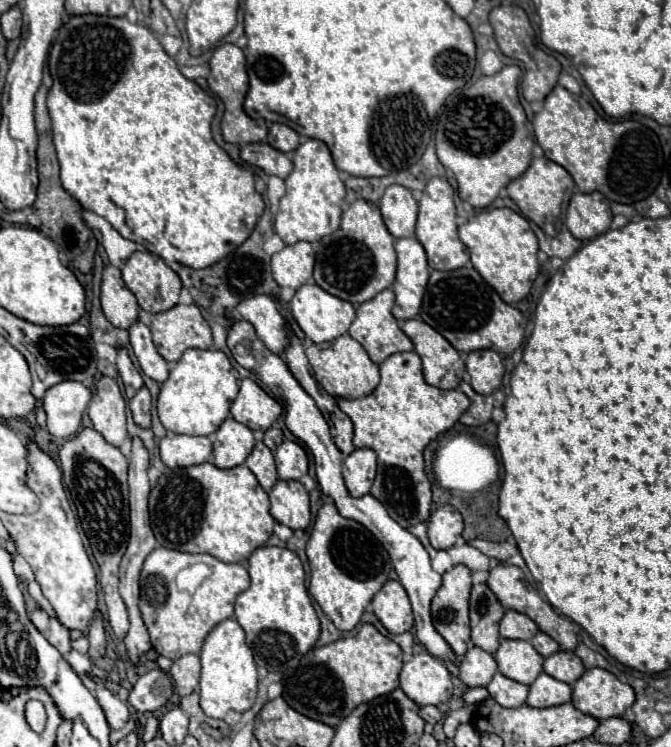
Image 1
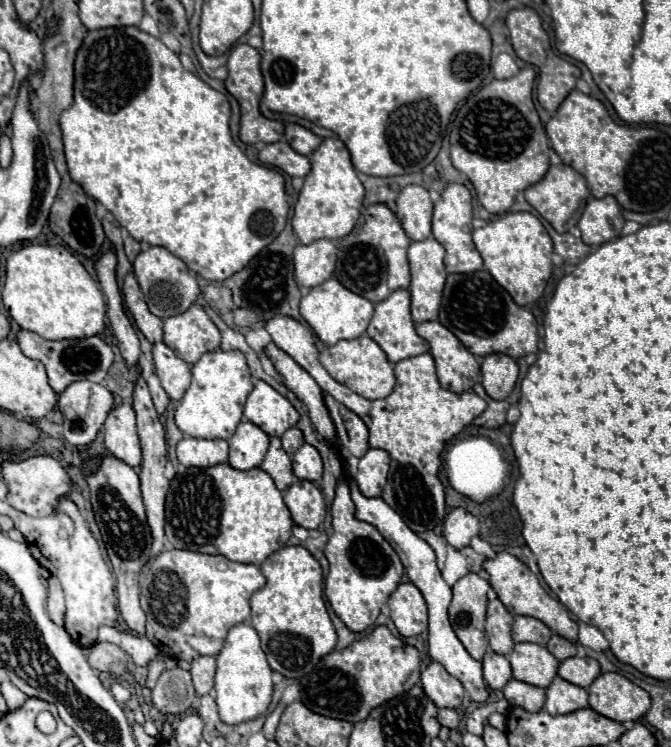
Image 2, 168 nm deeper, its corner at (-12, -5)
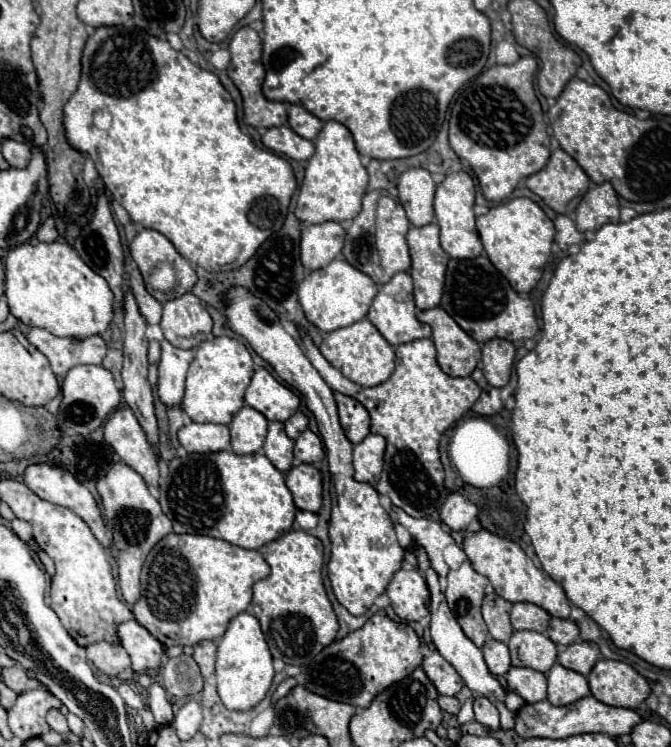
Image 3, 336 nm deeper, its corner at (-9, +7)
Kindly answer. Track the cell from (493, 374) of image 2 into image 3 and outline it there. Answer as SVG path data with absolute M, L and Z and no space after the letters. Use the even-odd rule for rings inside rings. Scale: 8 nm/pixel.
M493 338L483 344L483 374L489 384L501 388L509 382L515 360L515 346L509 340Z

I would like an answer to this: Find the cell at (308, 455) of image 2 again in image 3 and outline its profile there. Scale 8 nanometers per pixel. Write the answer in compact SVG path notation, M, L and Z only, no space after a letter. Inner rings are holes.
M305 430L297 440L295 440L295 458L305 462L305 464L313 464L313 462L321 462L325 456L323 452L323 444L321 438L317 434L313 434L311 430Z

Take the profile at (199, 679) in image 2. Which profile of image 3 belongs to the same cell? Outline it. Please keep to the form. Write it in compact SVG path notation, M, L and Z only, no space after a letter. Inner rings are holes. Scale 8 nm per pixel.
M205 640L195 646L193 658L199 664L201 674L205 678L209 678L215 672L215 652L217 652L217 642L213 642L213 640Z

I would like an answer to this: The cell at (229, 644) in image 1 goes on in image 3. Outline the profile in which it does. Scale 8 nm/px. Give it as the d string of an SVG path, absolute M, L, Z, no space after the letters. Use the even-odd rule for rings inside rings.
M241 612L229 622L229 628L217 646L215 676L217 676L217 692L229 710L251 710L265 698L275 672L271 652L261 632L259 620L251 612Z

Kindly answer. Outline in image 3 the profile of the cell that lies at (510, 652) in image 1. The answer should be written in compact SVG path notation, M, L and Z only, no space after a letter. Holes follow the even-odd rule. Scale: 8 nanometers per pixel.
M519 630L509 640L513 666L527 666L539 672L549 672L557 660L557 646L541 632Z

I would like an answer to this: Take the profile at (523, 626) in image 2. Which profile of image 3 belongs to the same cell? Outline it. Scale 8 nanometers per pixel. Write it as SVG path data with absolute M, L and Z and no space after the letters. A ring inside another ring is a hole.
M521 602L521 604L513 604L511 610L511 624L515 630L535 630L535 632L545 632L549 626L549 612L543 610L537 604L529 604L529 602Z

